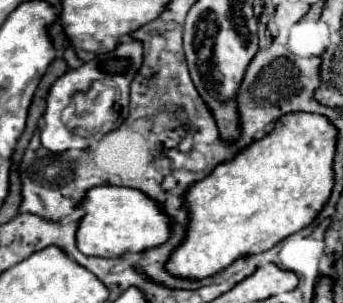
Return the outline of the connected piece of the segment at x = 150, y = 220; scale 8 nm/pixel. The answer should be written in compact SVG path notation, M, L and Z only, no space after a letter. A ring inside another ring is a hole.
M97 186L91 188L81 202L85 216L81 218L77 230L77 246L87 256L121 258L123 254L141 254L145 250L157 248L169 240L171 218L157 206L153 198L141 194L137 188L127 186Z

